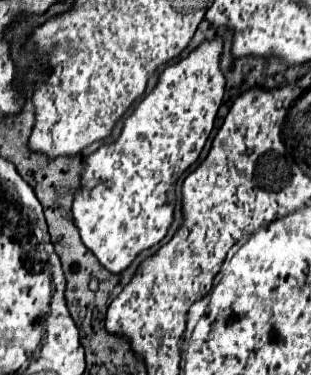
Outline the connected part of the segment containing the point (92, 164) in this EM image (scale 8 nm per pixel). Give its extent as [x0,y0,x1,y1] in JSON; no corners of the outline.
[73,40,225,274]

